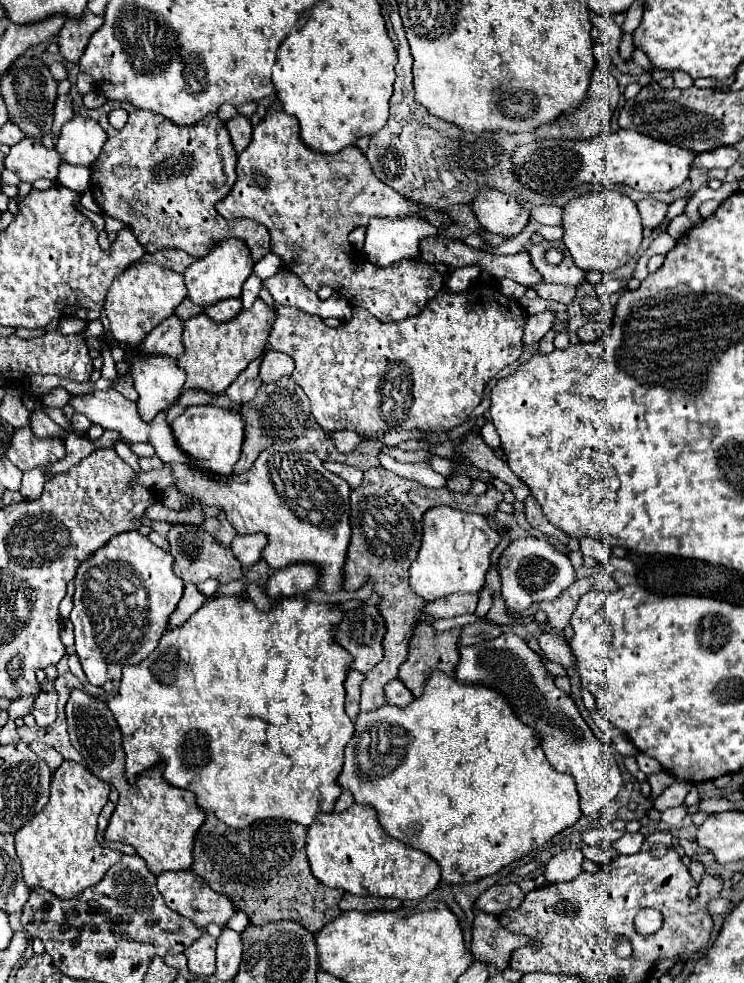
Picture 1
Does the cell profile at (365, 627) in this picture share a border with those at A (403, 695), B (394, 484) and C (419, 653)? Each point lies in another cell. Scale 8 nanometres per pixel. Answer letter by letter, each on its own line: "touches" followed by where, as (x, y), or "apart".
A: apart
B: touches (382, 640)
C: apart

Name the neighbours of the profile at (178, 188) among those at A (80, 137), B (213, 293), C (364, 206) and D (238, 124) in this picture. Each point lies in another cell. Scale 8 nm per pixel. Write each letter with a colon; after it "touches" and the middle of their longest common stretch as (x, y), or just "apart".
A: touches (103, 130)
B: touches (227, 239)
C: touches (241, 217)
D: touches (230, 138)

